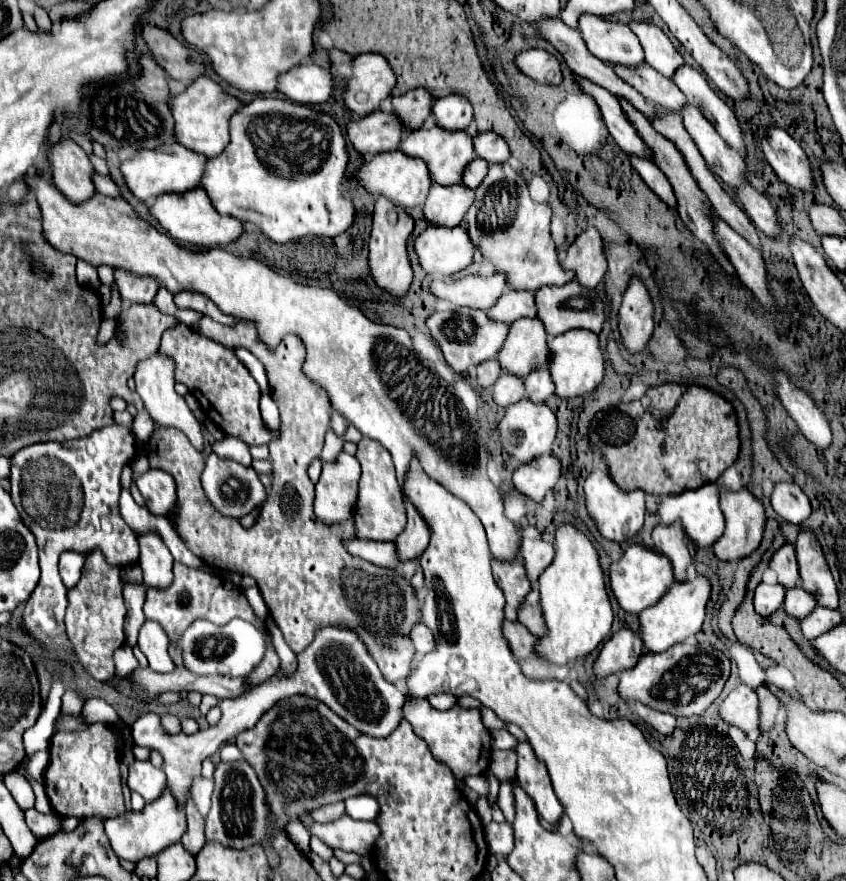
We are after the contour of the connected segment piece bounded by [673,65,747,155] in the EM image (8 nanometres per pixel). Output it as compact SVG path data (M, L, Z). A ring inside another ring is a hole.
M689 65L677 69L673 77L675 85L685 93L687 101L693 103L717 129L717 133L741 155L747 153L743 127L737 121L733 109L709 87L707 79Z

